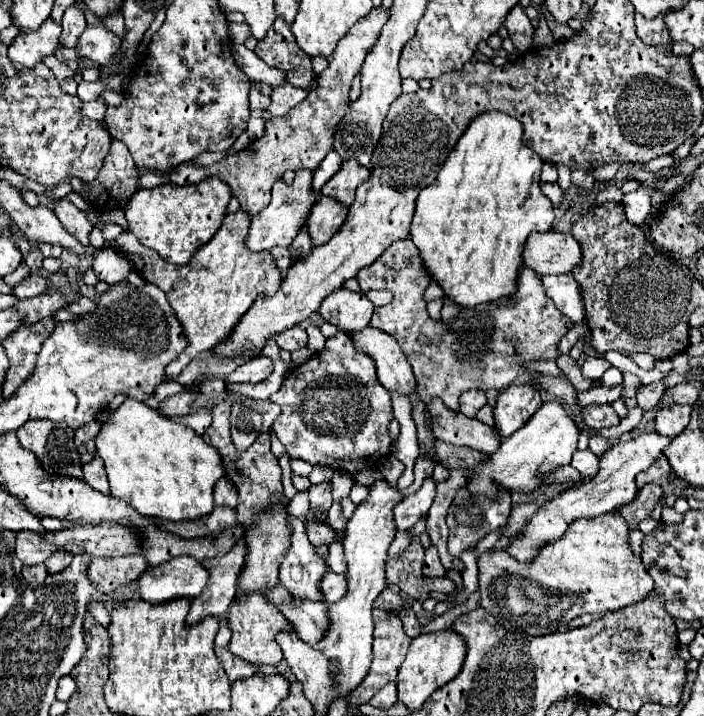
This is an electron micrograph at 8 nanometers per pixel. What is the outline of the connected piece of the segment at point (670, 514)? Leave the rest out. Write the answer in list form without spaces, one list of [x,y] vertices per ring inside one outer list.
[[[666,495],[660,499],[660,505],[662,505],[662,521],[666,521],[666,523],[680,523],[682,515],[678,515],[672,507],[666,505]]]

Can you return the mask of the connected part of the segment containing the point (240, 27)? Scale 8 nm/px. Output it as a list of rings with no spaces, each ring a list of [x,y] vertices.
[[[230,23],[230,37],[234,43],[244,43],[250,35],[250,29],[246,23]]]

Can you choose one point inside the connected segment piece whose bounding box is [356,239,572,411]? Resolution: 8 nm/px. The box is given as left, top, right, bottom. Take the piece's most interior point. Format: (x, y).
(510, 333)

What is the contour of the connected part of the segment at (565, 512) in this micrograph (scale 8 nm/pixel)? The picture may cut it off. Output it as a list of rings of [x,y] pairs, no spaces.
[[[642,431],[638,437],[630,439],[630,441],[620,441],[616,443],[608,453],[602,455],[600,459],[600,471],[594,479],[590,481],[582,481],[580,485],[564,491],[558,499],[548,501],[534,517],[532,521],[520,531],[520,539],[516,543],[510,545],[510,555],[514,555],[518,561],[530,561],[536,555],[536,549],[548,541],[560,539],[562,533],[566,531],[566,525],[570,525],[574,519],[586,517],[586,519],[594,519],[598,515],[610,513],[626,503],[630,503],[636,493],[636,475],[646,471],[660,455],[662,451],[670,445],[672,437],[664,437],[656,431]]]

